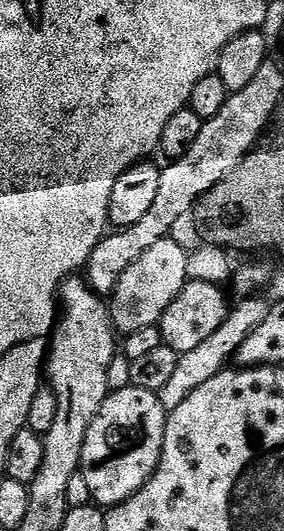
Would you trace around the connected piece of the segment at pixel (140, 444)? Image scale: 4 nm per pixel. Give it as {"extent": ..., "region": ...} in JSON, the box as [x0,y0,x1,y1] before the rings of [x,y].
{"extent":[78,384,168,508],"region":[[[123,384],[120,390],[112,389],[101,404],[99,411],[93,416],[85,438],[81,444],[78,477],[83,477],[83,486],[91,493],[90,501],[103,508],[116,506],[119,502],[136,493],[140,486],[150,477],[154,465],[158,462],[158,450],[162,442],[164,424],[168,411],[156,391],[137,388]]]}

